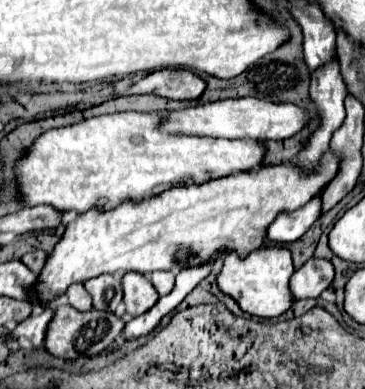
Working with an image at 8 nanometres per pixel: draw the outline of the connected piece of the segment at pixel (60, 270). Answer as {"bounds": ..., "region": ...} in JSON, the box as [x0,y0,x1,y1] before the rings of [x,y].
{"bounds":[32,150,338,300],"region":[[[328,150],[320,162],[318,172],[304,176],[296,166],[262,166],[260,170],[240,172],[232,176],[224,176],[220,180],[210,180],[204,184],[190,184],[182,188],[170,188],[156,198],[142,200],[138,204],[122,204],[114,210],[88,210],[78,214],[68,226],[54,252],[48,256],[42,274],[38,276],[36,286],[32,288],[34,296],[44,300],[54,300],[66,292],[72,282],[86,282],[104,272],[154,272],[154,270],[170,270],[172,266],[188,268],[204,264],[214,252],[238,252],[246,256],[254,248],[262,246],[268,224],[282,210],[296,210],[304,206],[324,184],[328,184],[338,170],[338,158]]]}

